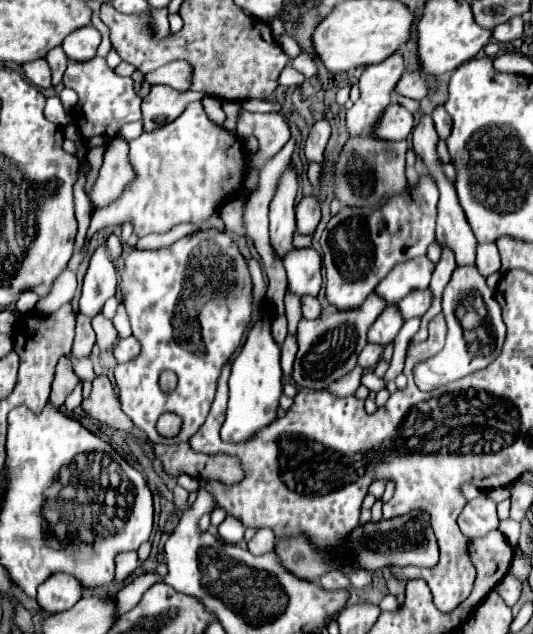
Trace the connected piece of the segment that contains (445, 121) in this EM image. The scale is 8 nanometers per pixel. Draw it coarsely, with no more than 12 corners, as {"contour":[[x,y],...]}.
{"contour":[[437,105],[431,113],[435,131],[441,139],[451,133],[451,117],[445,105]]}

